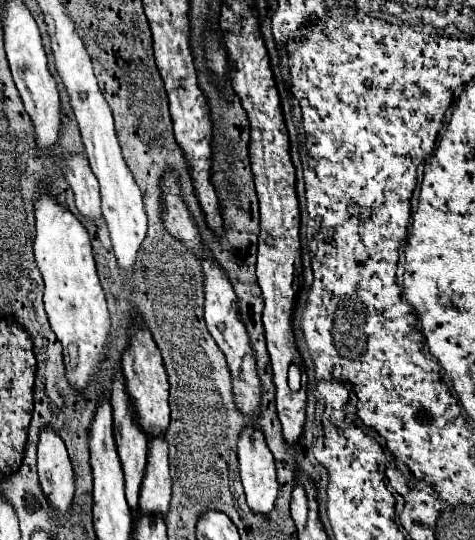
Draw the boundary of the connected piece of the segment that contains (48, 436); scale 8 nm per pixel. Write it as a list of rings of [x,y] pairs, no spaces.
[[[51,427],[39,431],[37,469],[43,493],[59,515],[67,515],[73,503],[73,467],[63,439]]]

